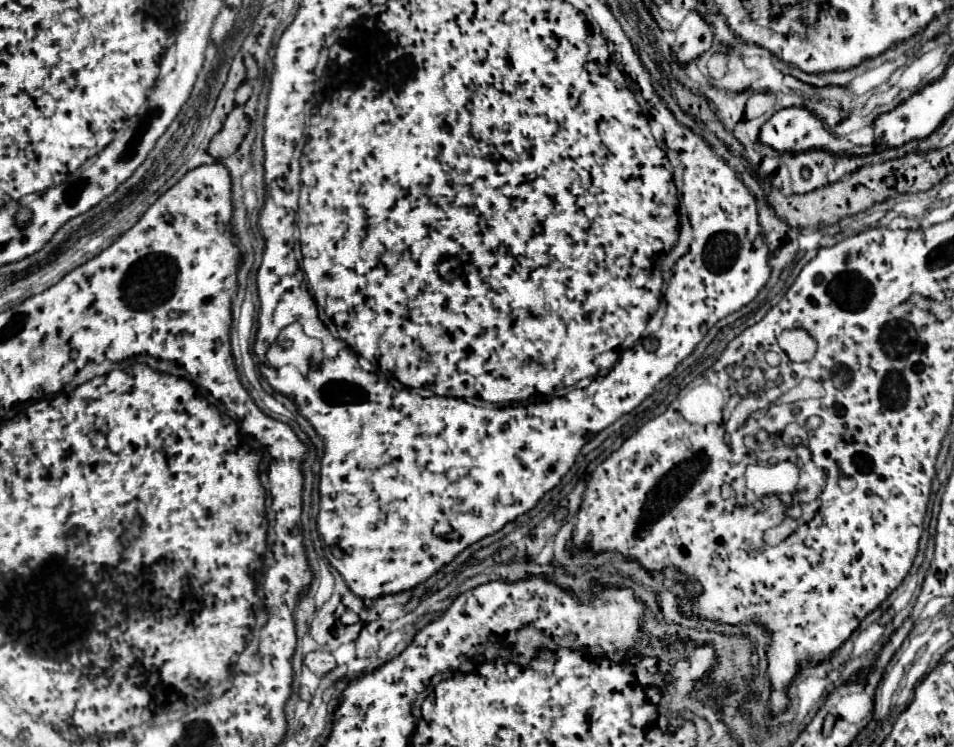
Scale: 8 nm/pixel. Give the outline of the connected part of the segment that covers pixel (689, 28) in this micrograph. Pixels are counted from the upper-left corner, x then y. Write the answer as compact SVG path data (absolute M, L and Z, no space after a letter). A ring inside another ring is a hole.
M689 11L685 21L677 27L675 37L673 53L677 61L685 65L713 45L713 27L697 11Z

